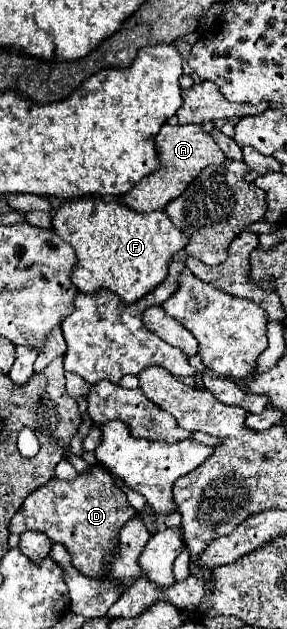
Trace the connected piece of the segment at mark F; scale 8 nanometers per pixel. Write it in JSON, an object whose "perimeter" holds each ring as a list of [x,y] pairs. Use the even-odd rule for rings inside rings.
{"perimeter":[[[103,197],[65,201],[53,215],[53,231],[77,253],[79,263],[73,269],[73,285],[87,295],[101,289],[113,291],[125,305],[139,301],[163,283],[171,257],[187,245],[187,235],[173,227],[163,211],[137,213]]]}

